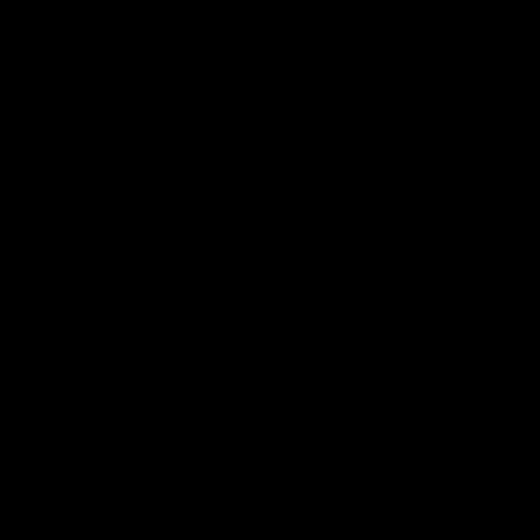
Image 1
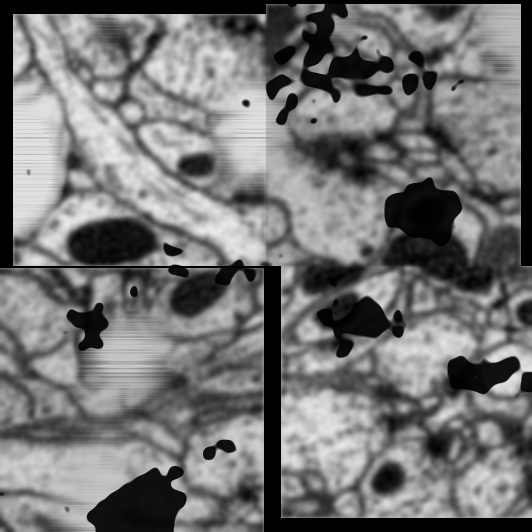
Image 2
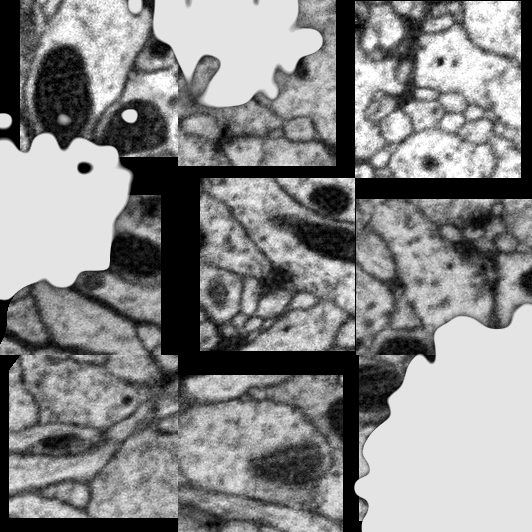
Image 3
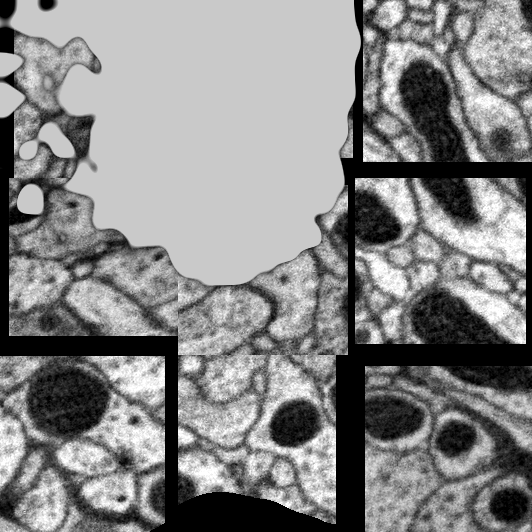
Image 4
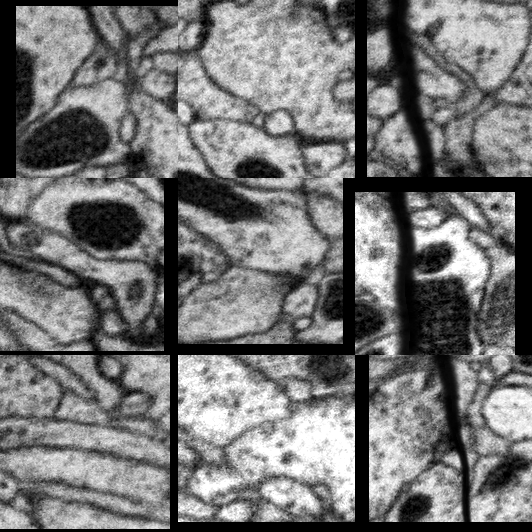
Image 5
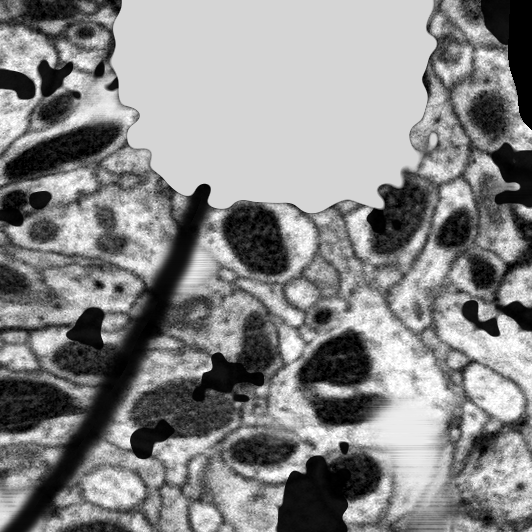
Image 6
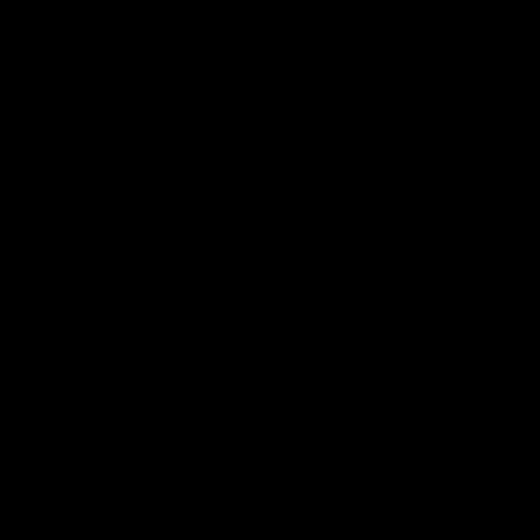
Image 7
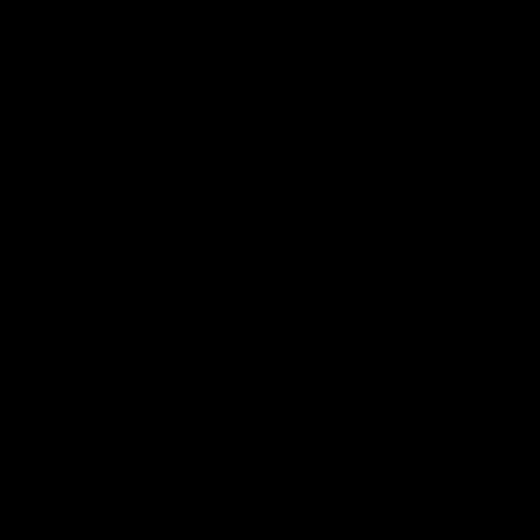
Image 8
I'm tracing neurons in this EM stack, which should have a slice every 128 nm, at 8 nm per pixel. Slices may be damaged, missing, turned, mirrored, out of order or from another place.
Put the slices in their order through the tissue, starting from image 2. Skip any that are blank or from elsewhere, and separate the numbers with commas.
2, 5, 3, 6, 4

